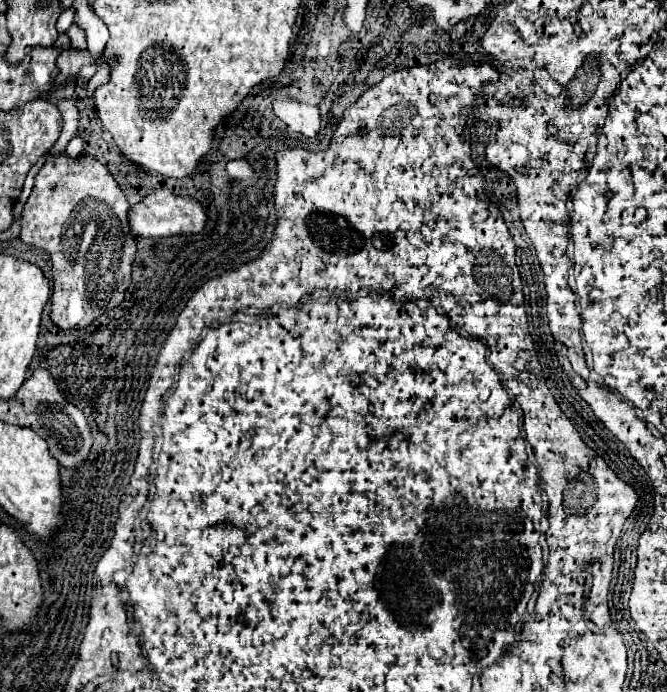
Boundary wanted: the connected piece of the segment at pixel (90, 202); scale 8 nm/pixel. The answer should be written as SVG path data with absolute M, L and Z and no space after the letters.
M65 155L47 159L35 177L31 197L21 215L19 239L43 249L51 257L51 321L63 331L85 329L103 313L117 309L131 285L131 265L137 245L127 221L129 203L103 163L93 157L67 159Z

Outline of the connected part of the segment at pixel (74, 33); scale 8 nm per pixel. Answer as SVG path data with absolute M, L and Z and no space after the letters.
M71 25L69 29L67 29L67 35L69 35L69 39L71 39L71 47L73 49L87 49L87 43L85 43L85 31L83 29L79 29L77 25Z

